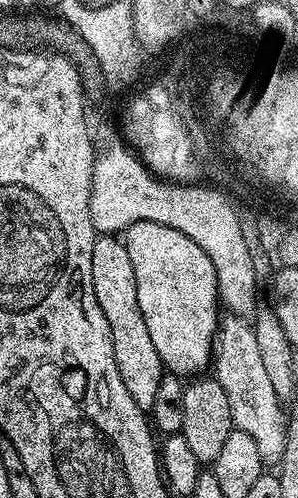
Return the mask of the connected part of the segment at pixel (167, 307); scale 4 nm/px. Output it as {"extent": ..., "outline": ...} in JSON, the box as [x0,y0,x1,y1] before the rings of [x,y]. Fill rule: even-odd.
{"extent":[125,221,221,379],"outline":[[[152,221],[129,226],[125,230],[125,244],[129,259],[133,262],[133,275],[137,279],[137,304],[141,306],[141,315],[145,315],[145,327],[149,327],[149,336],[157,346],[157,355],[161,355],[164,370],[184,379],[202,374],[206,370],[203,368],[212,364],[221,320],[217,271],[213,271],[209,255],[205,255],[205,251],[201,251],[201,247],[197,247],[197,243],[189,239],[189,235],[183,235],[173,227],[165,227],[165,223]]]}

